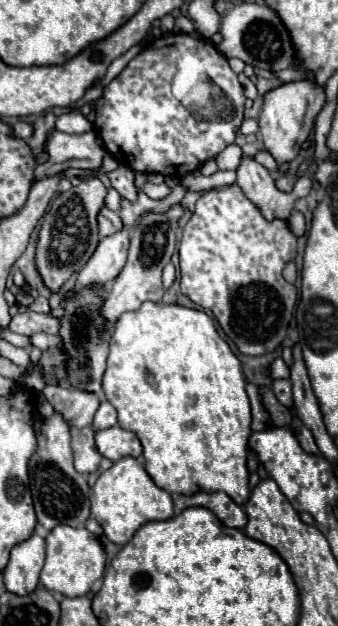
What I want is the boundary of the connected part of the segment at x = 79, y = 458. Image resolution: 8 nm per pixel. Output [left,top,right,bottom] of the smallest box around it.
[72,426,100,474]

